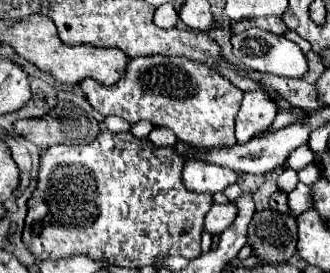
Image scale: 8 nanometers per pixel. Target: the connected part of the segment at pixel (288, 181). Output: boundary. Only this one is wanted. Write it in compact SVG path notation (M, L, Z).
M288 168L288 170L284 170L284 172L278 176L276 184L278 184L278 190L284 190L284 192L288 194L288 192L292 192L292 190L296 188L296 184L298 184L298 176L296 176L294 170Z

